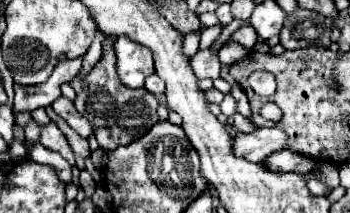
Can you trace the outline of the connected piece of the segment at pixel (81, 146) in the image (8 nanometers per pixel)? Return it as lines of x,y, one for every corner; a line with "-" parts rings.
48,107
46,109
46,113
50,115
50,119
62,129
62,133
66,135
66,139
68,139
68,143
70,143
70,147
72,147
72,151
74,151
74,155
76,155
76,165
78,165
78,169
84,169
84,161
86,161
86,157
90,155
90,147
88,147
88,141
86,139
82,139
82,137
76,137
76,133
72,133
72,129
68,129
68,125
54,113
54,109
52,107

